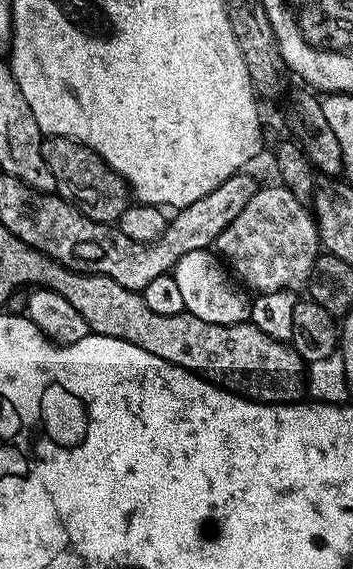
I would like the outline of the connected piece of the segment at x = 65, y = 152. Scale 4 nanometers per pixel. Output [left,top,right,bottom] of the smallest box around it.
[40,137,130,223]

